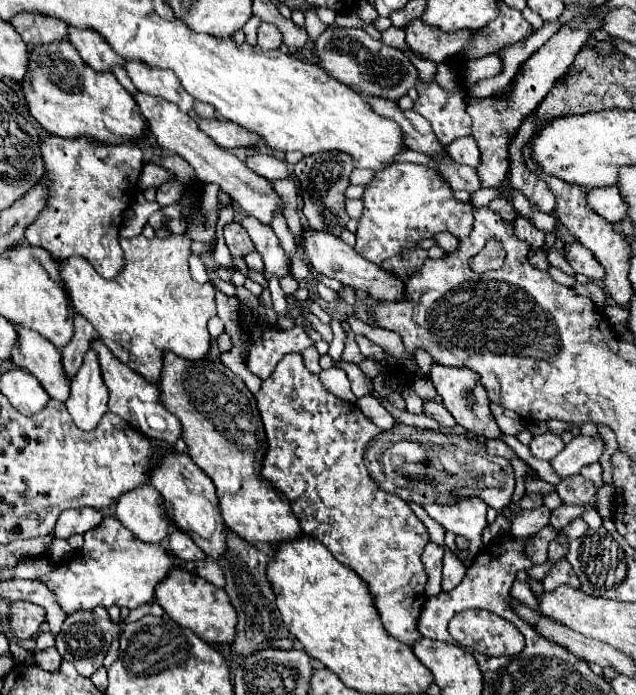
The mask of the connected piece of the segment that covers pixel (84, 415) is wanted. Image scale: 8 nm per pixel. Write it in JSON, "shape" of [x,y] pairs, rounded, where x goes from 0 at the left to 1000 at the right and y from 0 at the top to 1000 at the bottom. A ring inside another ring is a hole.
{"shape":[[[138,502],[129,531],[110,551],[110,571],[104,577],[104,588],[123,617],[142,620],[157,609],[157,603],[170,591],[167,580],[170,580],[170,560],[160,551],[151,508]]]}

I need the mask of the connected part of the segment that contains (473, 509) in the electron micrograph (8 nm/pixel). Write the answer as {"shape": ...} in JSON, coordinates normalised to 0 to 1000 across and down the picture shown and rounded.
{"shape":[[[745,715],[745,718],[720,718],[714,727],[689,727],[676,724],[667,727],[667,735],[692,753],[701,764],[711,764],[717,770],[726,770],[739,778],[739,799],[752,799],[758,793],[758,778],[755,770],[764,758],[764,735],[767,727],[761,718]]]}

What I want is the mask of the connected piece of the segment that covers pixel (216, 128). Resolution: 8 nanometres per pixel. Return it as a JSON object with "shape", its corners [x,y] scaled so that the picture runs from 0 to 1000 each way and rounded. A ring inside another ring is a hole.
{"shape":[[[308,168],[308,177],[349,214],[393,212],[409,203],[409,200],[403,200],[403,194],[390,194],[390,188],[377,188],[377,183],[371,183],[371,177],[358,177],[355,171]]]}

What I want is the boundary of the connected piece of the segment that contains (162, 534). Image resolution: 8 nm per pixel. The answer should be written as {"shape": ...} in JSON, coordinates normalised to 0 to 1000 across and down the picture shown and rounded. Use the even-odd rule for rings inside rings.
{"shape":[[[236,695],[198,706],[182,718],[182,747],[230,781],[258,781],[270,764],[258,721]]]}

